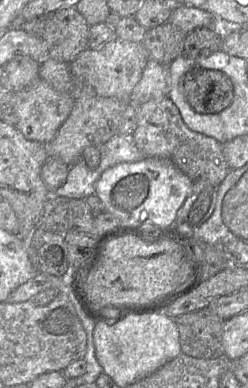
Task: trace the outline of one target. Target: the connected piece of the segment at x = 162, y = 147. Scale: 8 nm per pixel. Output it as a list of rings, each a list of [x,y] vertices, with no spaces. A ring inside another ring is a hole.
[[[168,96],[137,105],[137,127],[132,134],[136,147],[145,157],[170,160],[194,180],[206,179],[218,187],[230,171],[223,154],[223,144],[190,130]]]

